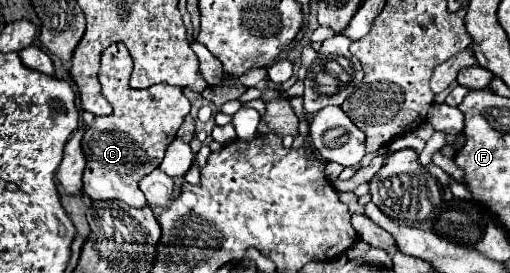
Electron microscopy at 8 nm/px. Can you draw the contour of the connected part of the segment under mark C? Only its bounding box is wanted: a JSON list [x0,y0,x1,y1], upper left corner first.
[83,44,189,208]

